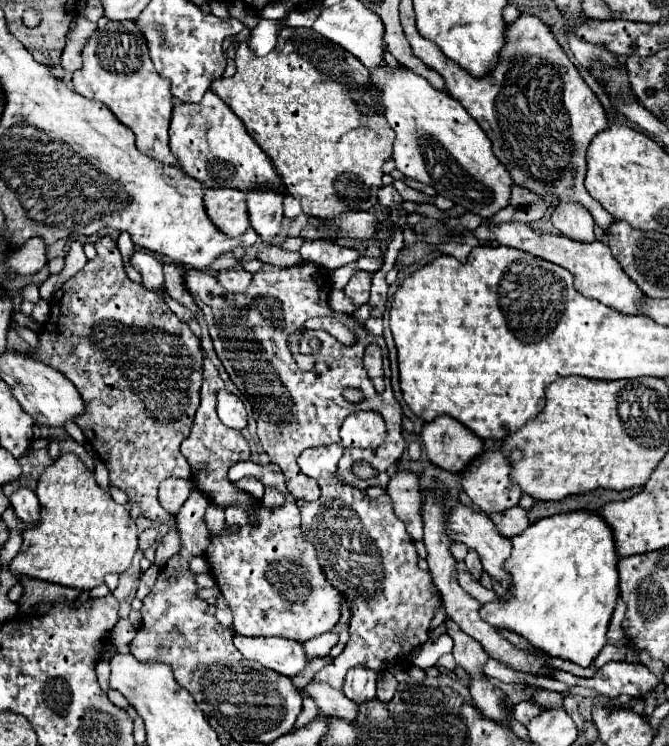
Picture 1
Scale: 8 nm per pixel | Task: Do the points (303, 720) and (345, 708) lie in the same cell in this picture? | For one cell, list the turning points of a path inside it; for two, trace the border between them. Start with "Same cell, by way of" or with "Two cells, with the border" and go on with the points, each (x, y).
Two cells, with the border (304, 697), (309, 696), (311, 700), (315, 701), (315, 708), (318, 708), (319, 714)

